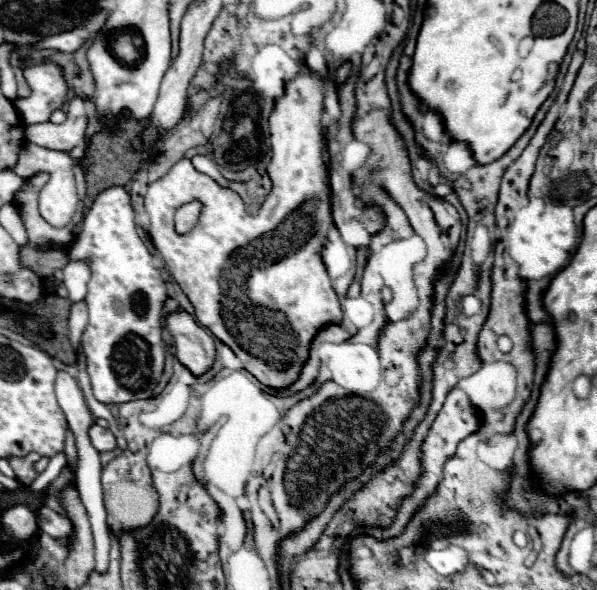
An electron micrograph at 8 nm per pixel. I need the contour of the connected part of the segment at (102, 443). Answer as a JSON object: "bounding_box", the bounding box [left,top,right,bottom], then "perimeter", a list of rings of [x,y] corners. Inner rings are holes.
{"bounding_box":[88,424,116,452],"perimeter":[[[92,424],[92,426],[90,426],[88,438],[90,438],[92,446],[94,446],[98,452],[108,452],[108,450],[114,450],[114,448],[116,448],[116,438],[114,438],[114,434],[112,434],[108,428],[102,428],[102,426],[98,426],[98,424]]]}

